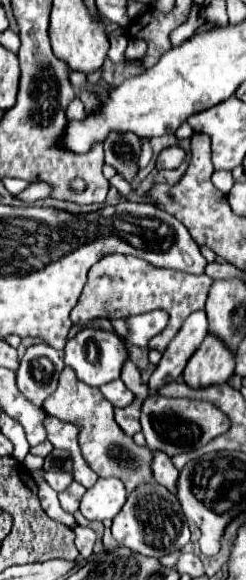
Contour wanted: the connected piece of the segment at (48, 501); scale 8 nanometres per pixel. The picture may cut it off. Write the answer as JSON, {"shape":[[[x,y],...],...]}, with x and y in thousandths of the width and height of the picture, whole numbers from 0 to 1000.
{"shape":[[[171,810],[134,814],[130,821],[138,828],[146,828],[146,834],[154,836],[154,855],[163,859],[171,878],[211,895],[240,898],[285,910],[301,910],[301,907],[309,907],[301,890],[268,884],[248,876],[232,848],[203,841],[203,838],[187,831],[171,831],[163,817],[171,817]]]}

